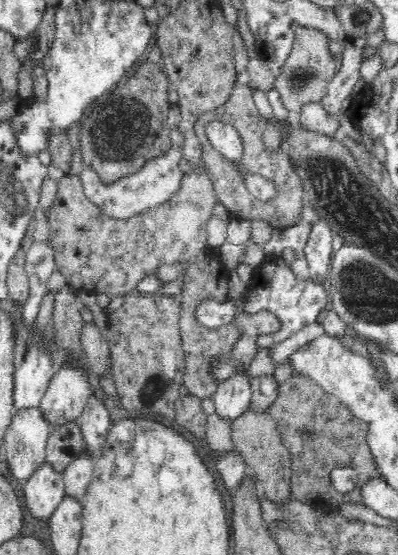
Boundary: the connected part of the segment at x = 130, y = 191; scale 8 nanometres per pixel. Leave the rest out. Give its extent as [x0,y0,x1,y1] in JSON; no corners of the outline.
[78,145,183,221]

